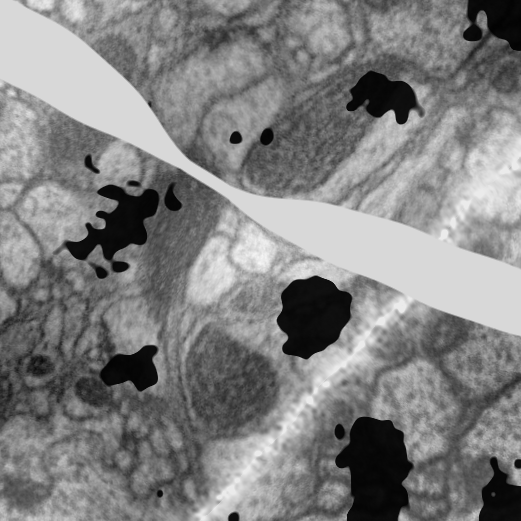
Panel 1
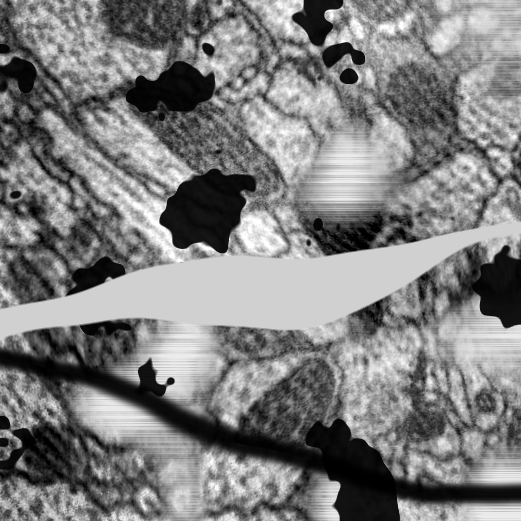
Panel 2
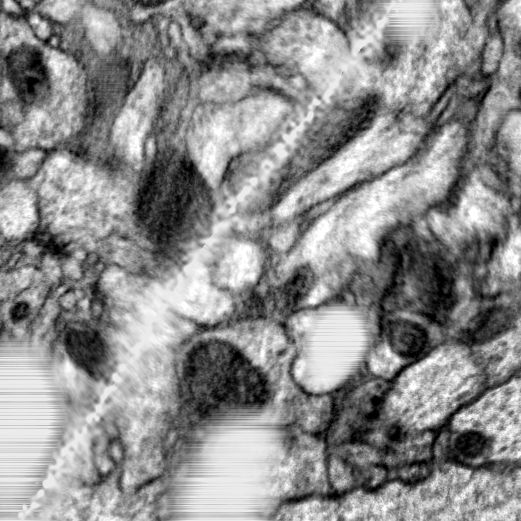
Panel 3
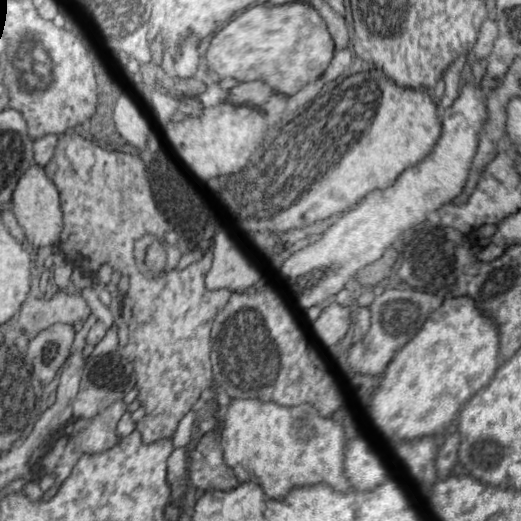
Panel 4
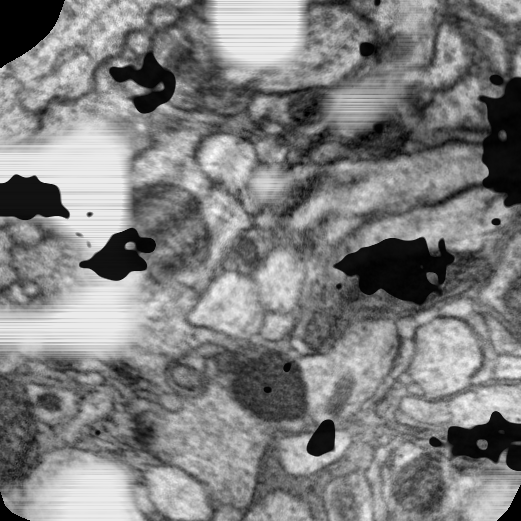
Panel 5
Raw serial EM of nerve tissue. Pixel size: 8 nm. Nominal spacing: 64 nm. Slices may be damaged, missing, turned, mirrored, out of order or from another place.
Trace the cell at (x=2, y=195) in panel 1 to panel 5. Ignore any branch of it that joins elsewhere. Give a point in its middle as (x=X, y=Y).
(x=226, y=516)

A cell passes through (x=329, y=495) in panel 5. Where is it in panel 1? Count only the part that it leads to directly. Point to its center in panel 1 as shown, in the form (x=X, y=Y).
(x=70, y=4)

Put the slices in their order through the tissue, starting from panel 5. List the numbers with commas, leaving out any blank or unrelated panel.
5, 4, 3, 2, 1

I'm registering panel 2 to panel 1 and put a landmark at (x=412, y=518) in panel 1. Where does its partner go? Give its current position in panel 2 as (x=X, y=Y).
(x=115, y=513)

